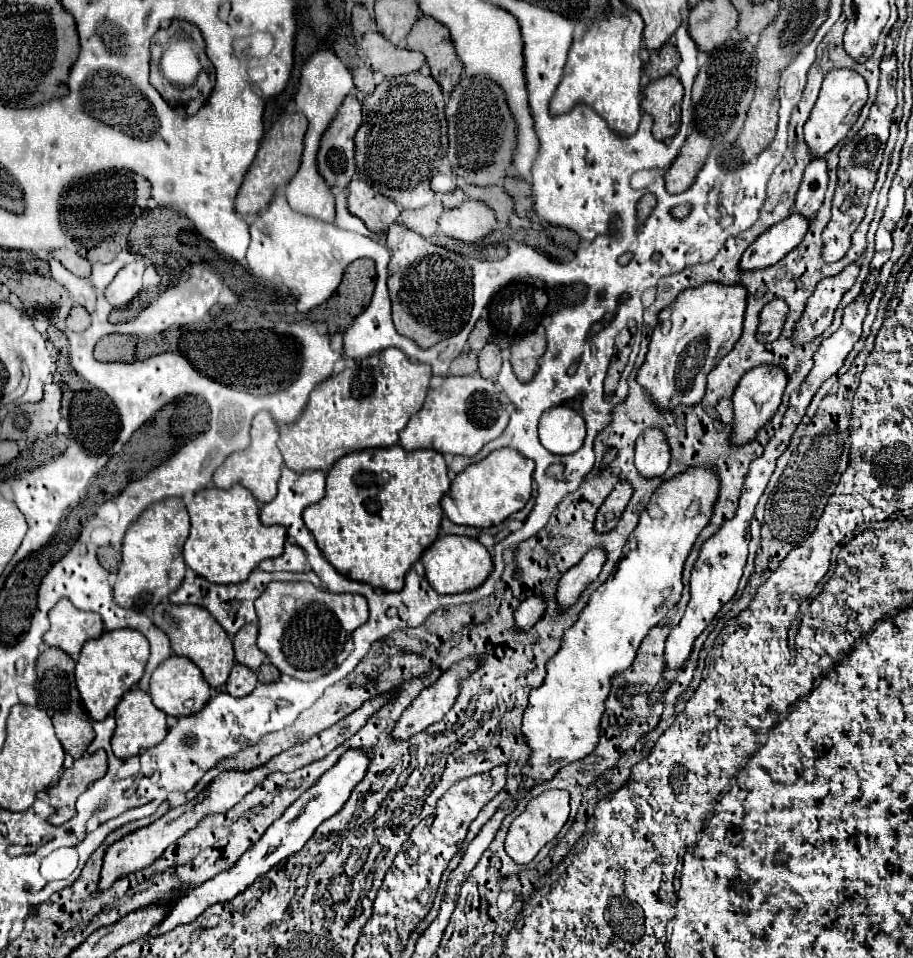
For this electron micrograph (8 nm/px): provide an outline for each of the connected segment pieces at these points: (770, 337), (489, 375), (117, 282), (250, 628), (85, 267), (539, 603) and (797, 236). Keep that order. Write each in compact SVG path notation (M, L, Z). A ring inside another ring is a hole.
M774 299L774 301L766 303L764 309L760 311L756 339L762 343L772 343L774 339L778 339L784 319L786 319L786 313L788 313L788 305L782 299Z
M488 343L480 355L478 355L478 361L480 361L480 375L484 379L496 379L498 373L500 373L500 365L502 365L502 355L500 355L500 349L496 347L496 343Z
M138 259L134 263L128 263L122 267L114 281L106 287L106 299L112 305L126 305L140 289L142 289L142 273L144 273L144 261Z
M250 623L250 625L242 627L234 637L236 661L250 667L252 671L258 671L258 667L266 659L266 655L256 647L256 635L258 635L258 627L254 623Z
M54 249L50 253L56 261L60 261L68 271L72 271L78 277L88 277L90 275L90 261L80 257L76 251L70 249Z
M528 597L514 613L514 627L518 631L530 631L532 625L540 619L540 615L544 613L544 601L540 597Z
M792 213L788 219L776 223L764 231L742 255L740 271L758 271L778 263L788 251L792 251L808 231L808 219Z

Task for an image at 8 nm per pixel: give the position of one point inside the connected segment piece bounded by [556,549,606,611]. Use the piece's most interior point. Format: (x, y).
(573, 582)

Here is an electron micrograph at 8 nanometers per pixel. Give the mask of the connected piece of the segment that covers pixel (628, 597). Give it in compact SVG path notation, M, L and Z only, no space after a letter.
M692 467L682 475L676 475L674 479L664 481L654 491L650 503L640 515L638 527L632 531L624 547L624 557L616 565L616 571L608 577L604 585L600 585L590 595L590 601L578 615L578 621L564 633L560 651L548 661L546 665L548 673L544 683L538 689L530 691L530 703L524 711L522 733L532 753L530 753L530 761L522 769L523 776L528 776L530 765L530 775L534 775L536 781L546 781L554 777L554 773L564 765L572 761L580 761L594 751L594 747L598 745L600 719L604 713L606 697L612 687L612 679L616 673L630 669L642 639L648 635L652 627L656 627L666 617L668 609L678 603L682 593L684 561L690 555L690 549L696 537L706 527L712 515L712 505L716 497L718 497L718 477L714 471L702 469L702 467Z

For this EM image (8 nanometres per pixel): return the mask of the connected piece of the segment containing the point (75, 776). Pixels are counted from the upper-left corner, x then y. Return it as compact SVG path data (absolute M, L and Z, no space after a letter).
M100 749L92 757L82 757L74 761L74 767L64 769L56 785L50 787L50 803L56 813L50 817L52 825L62 825L76 815L76 799L82 795L96 779L106 775L106 751Z

